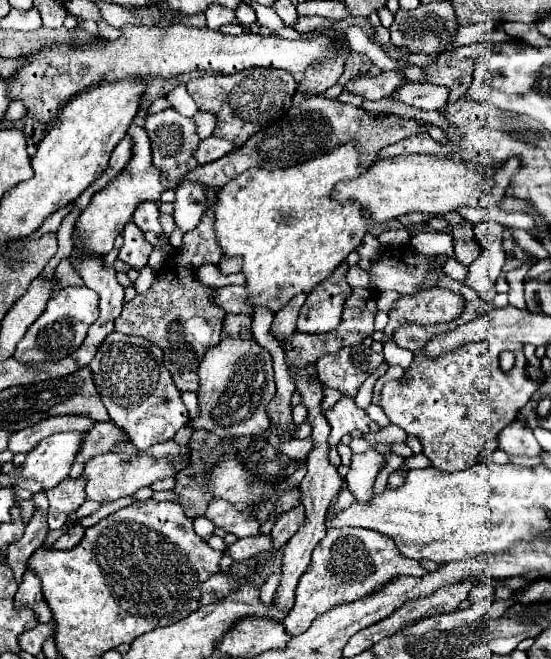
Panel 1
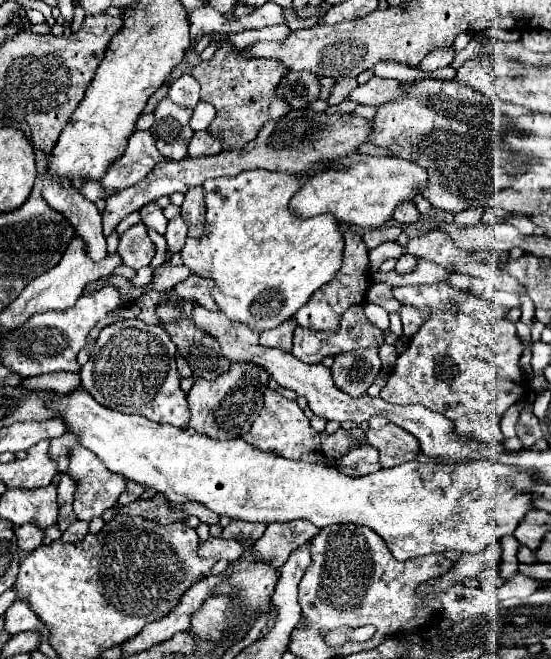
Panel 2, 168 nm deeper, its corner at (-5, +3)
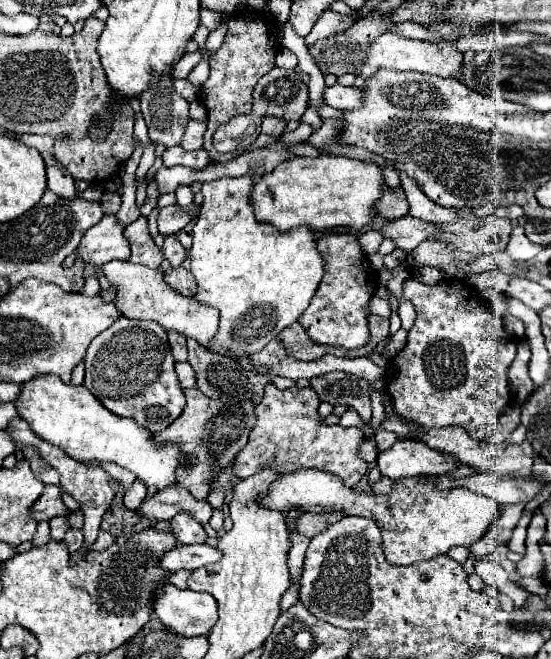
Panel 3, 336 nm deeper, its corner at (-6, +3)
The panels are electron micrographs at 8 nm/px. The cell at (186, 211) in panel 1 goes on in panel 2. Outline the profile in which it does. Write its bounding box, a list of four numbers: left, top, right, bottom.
[165,216,187,254]

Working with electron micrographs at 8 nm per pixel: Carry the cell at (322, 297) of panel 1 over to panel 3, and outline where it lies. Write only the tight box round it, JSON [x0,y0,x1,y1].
[300,234,378,348]

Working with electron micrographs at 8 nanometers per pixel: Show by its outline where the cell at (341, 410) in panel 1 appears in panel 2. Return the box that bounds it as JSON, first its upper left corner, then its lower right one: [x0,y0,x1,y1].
[367,424,421,468]

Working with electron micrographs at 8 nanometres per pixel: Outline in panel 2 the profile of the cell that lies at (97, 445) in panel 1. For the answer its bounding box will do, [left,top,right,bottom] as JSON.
[49,434,79,472]

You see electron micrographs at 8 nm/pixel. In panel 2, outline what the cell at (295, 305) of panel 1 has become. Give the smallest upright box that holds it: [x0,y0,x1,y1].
[261,320,295,352]

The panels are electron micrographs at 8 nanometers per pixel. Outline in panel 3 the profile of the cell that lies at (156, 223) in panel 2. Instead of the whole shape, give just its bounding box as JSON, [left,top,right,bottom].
[158,206,194,234]

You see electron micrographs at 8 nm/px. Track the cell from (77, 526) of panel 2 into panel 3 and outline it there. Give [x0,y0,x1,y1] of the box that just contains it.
[64,528,84,554]

